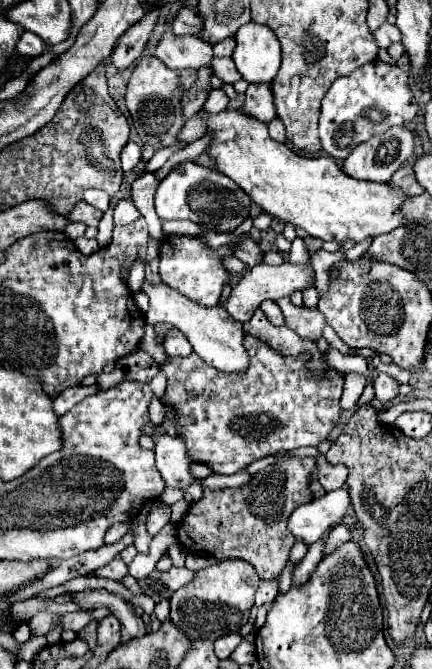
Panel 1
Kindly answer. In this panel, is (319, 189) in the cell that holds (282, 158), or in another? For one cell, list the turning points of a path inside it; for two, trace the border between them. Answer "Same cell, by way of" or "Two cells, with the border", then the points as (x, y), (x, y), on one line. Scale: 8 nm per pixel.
Same cell, by way of (288, 169)

